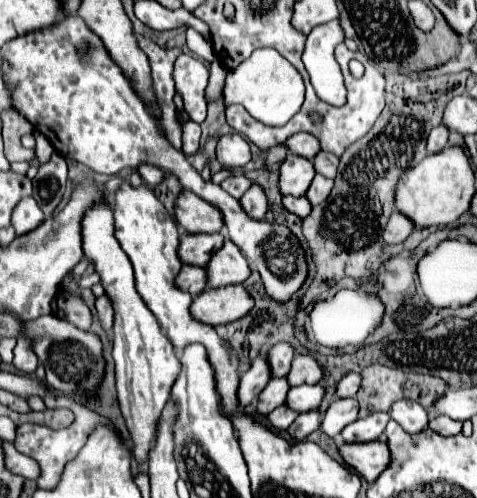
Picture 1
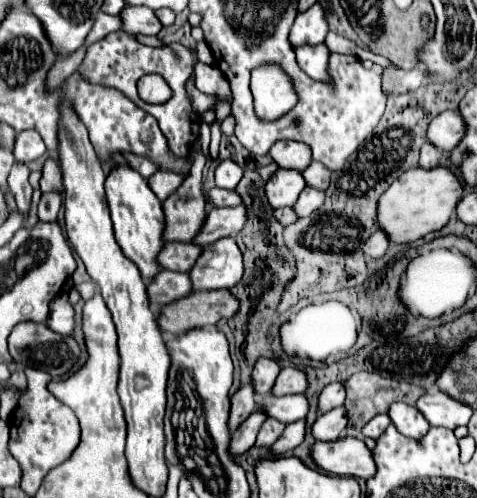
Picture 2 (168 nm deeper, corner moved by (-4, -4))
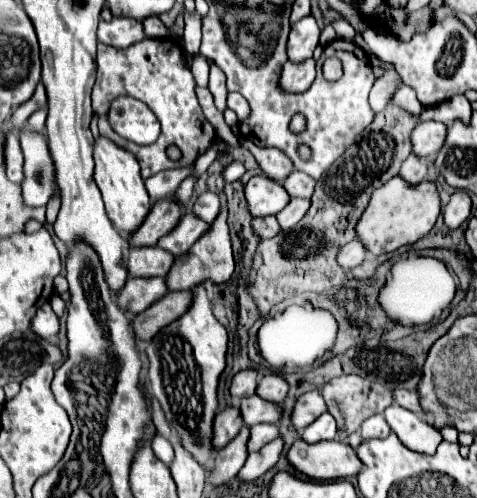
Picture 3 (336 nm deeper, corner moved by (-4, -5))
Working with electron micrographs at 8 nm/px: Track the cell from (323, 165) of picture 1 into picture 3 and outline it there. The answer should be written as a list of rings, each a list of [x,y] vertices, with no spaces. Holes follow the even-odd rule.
[[[292,172],[292,176],[288,176],[284,180],[284,188],[288,188],[288,194],[294,198],[294,196],[300,196],[300,198],[312,198],[312,192],[314,192],[314,186],[316,186],[316,180],[312,176],[306,176],[304,172]]]

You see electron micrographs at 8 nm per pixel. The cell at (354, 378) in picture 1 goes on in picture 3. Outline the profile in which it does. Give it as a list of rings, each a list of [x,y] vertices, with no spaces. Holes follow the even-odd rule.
[[[318,390],[306,392],[304,396],[300,396],[300,400],[294,406],[292,424],[296,426],[296,430],[304,430],[308,424],[312,424],[324,412],[328,412],[328,406],[324,404],[322,394]]]

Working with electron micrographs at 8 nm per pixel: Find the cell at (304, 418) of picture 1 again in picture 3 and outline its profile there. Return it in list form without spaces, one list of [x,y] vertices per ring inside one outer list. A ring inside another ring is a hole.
[[[276,438],[270,444],[266,444],[262,450],[252,452],[248,456],[246,464],[242,466],[242,470],[238,472],[238,478],[240,480],[256,480],[258,476],[262,476],[268,468],[272,468],[280,460],[282,448],[284,448],[284,440]]]

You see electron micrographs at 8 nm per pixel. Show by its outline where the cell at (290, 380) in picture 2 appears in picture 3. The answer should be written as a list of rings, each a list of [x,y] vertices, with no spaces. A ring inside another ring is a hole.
[[[266,374],[266,376],[260,380],[256,394],[262,396],[264,400],[282,404],[284,398],[286,398],[286,394],[288,394],[288,382],[286,382],[280,374]]]

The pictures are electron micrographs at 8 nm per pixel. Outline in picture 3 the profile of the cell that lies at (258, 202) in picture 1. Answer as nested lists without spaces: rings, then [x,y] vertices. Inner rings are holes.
[[[188,212],[182,216],[178,228],[172,230],[172,234],[164,236],[164,240],[160,240],[160,248],[172,252],[174,256],[182,256],[184,252],[188,252],[192,248],[192,244],[204,236],[204,232],[210,230],[212,224],[200,220],[194,212]]]

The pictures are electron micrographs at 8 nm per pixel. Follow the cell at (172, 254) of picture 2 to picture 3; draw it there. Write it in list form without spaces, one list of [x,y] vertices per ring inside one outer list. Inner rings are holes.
[[[160,246],[132,248],[128,252],[128,274],[130,276],[168,276],[176,256],[162,250]]]

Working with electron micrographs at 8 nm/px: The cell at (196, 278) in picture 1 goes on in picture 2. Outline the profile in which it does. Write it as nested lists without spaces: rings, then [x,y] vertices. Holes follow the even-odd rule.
[[[160,271],[160,275],[152,279],[152,283],[146,283],[146,293],[148,293],[150,305],[162,307],[192,293],[192,283],[188,279],[188,273]]]

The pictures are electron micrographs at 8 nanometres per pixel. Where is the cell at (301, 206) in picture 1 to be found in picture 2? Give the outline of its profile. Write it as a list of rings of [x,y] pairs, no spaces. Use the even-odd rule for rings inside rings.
[[[282,207],[282,209],[276,209],[274,211],[274,217],[286,227],[286,225],[292,225],[298,217],[296,217],[296,213],[294,213],[294,209],[292,207]]]

